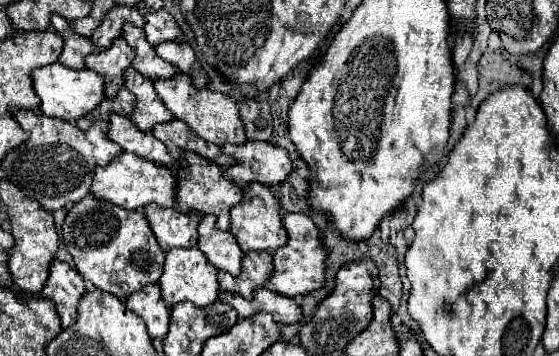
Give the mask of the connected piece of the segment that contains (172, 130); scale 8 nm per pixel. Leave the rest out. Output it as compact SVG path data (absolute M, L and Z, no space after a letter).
M173 119L169 123L157 123L151 129L151 135L155 139L159 139L161 143L165 143L165 147L169 149L171 155L175 155L177 151L185 151L185 143L189 139L193 139L193 131L177 119Z

